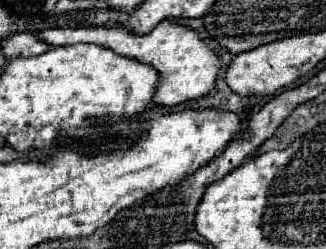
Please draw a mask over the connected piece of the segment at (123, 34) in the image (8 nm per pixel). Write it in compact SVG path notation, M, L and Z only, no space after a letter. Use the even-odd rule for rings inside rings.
M160 21L150 33L138 35L122 25L110 27L64 27L64 29L48 29L48 33L38 33L38 37L50 45L76 45L76 43L96 43L104 45L124 57L138 59L142 63L158 69L162 81L158 85L158 93L154 101L158 105L174 107L184 101L206 97L216 89L216 79L220 73L220 57L216 57L214 49L198 37L198 33L186 25Z

